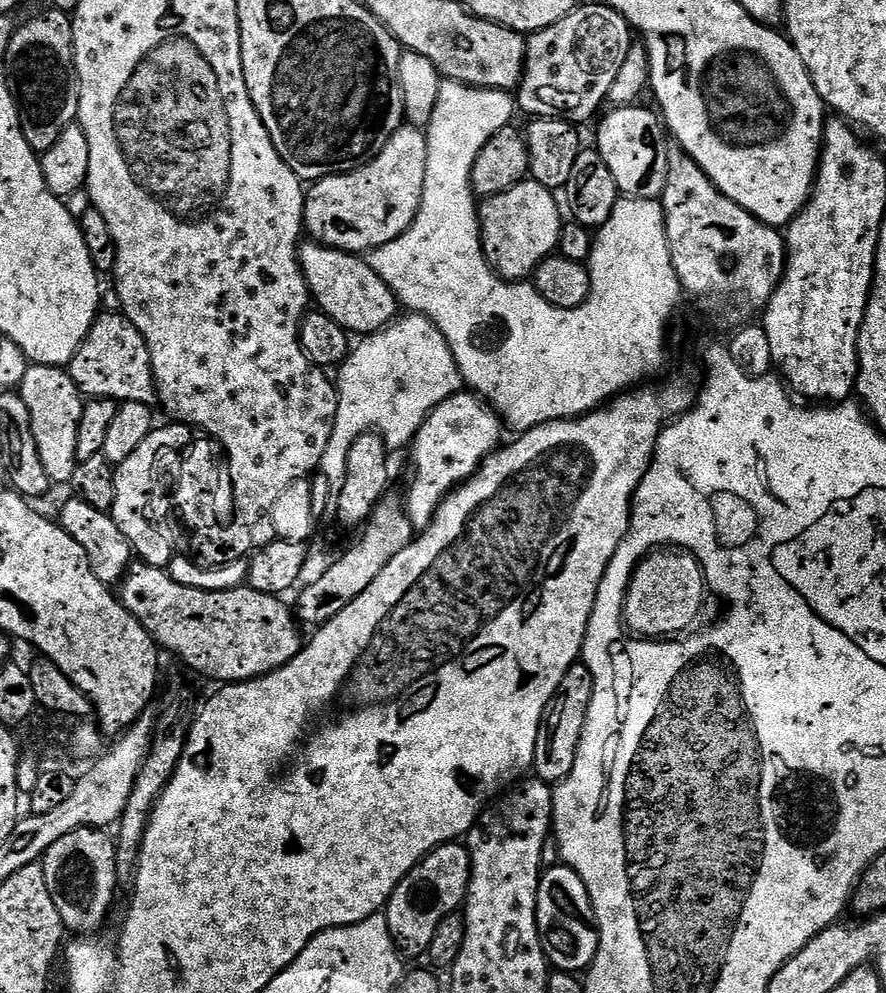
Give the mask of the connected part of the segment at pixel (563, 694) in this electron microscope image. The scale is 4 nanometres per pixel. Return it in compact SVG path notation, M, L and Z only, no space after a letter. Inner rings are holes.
M577 662L566 670L566 678L558 686L554 698L544 712L544 720L538 730L538 742L534 746L535 779L549 786L564 781L574 770L574 758L578 758L578 742L582 742L582 730L586 726L586 714L590 710L590 698L594 694L594 682L590 670L583 662Z

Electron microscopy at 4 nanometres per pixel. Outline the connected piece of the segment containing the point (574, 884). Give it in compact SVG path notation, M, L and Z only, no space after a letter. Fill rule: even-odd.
M567 866L552 868L543 873L536 899L536 921L544 954L553 969L573 974L583 973L592 965L600 945L600 934L595 925L596 915L590 894L582 878Z

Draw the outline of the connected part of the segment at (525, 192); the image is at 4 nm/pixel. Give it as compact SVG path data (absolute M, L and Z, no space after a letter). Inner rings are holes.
M531 178L515 184L497 196L489 196L479 205L480 242L488 265L504 280L524 282L535 273L547 256L560 246L562 208L556 205L553 189Z

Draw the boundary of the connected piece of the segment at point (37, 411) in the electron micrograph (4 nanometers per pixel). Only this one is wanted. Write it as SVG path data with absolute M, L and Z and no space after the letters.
M32 364L18 387L26 410L30 410L30 426L34 430L34 442L38 442L38 458L46 469L53 485L71 485L72 475L78 463L78 422L82 422L82 410L86 403L78 386L72 381L71 371L45 364Z

